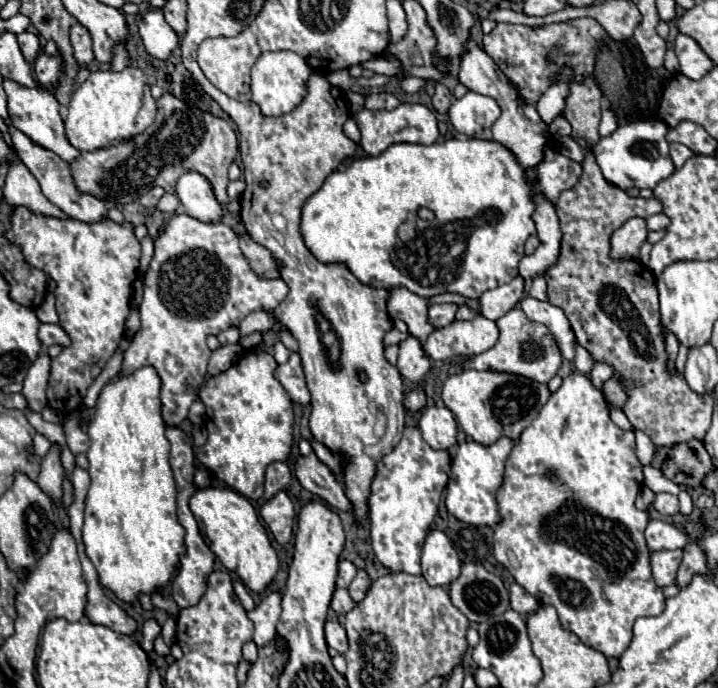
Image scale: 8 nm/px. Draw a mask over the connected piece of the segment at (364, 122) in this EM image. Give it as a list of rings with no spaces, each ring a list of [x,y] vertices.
[[[400,104],[394,110],[366,110],[354,114],[362,140],[360,146],[368,156],[382,154],[390,144],[396,142],[414,142],[414,144],[434,144],[438,138],[438,120],[434,112],[422,104]]]

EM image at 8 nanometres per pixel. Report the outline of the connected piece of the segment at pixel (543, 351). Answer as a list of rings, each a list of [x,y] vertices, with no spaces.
[[[518,306],[512,308],[508,314],[504,314],[502,318],[498,318],[496,324],[498,324],[498,330],[500,330],[498,342],[490,350],[466,358],[462,362],[464,370],[474,368],[474,370],[508,372],[508,374],[518,374],[518,376],[536,380],[540,384],[548,384],[548,380],[558,372],[558,368],[562,364],[558,344],[556,344],[554,336],[548,332],[548,328],[544,324],[528,320],[526,314]]]

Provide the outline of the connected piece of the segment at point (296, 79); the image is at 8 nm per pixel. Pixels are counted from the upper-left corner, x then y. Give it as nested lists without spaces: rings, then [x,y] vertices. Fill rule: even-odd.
[[[290,50],[260,54],[256,64],[252,66],[252,100],[260,106],[262,114],[292,112],[306,96],[306,82],[310,72],[312,70],[310,66],[306,66],[306,60],[298,58],[298,54]]]

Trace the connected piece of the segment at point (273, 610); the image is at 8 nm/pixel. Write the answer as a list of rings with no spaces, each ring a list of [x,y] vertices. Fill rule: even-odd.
[[[270,592],[252,612],[248,612],[248,618],[254,624],[252,640],[258,648],[266,646],[276,636],[276,624],[280,618],[280,594]]]

